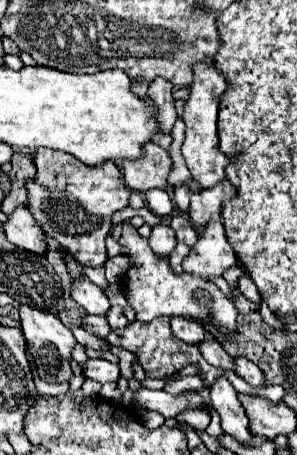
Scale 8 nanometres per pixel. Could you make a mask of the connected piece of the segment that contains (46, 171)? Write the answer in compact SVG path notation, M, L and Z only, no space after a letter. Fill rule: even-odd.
M39 148L35 152L37 176L27 182L29 210L43 228L43 232L55 238L69 254L89 268L99 268L107 262L105 240L111 232L113 214L129 206L131 190L121 180L121 172L115 162L99 166L87 166L69 154L59 150Z

